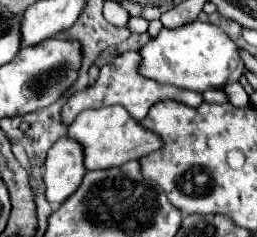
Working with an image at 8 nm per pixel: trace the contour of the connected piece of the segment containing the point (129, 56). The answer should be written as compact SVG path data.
M125 52L125 54L117 56L115 60L103 64L95 84L87 86L85 90L73 92L67 98L67 102L63 106L63 124L69 126L81 110L103 108L103 106L111 106L111 104L121 104L135 120L143 120L147 116L147 110L155 102L165 100L165 98L179 100L181 104L187 104L187 106L199 106L203 102L203 96L199 92L191 92L191 90L183 90L183 88L175 88L175 86L167 86L167 84L159 84L159 82L149 80L149 78L143 78L137 72L137 64L139 64L139 52Z

